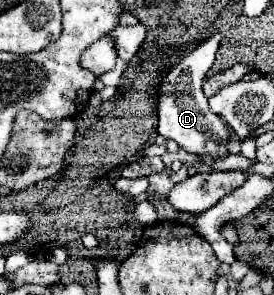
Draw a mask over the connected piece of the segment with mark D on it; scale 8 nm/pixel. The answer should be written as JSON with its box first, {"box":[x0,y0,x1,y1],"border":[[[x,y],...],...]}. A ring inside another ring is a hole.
{"box":[157,34,231,158],"border":[[[213,34],[209,40],[191,48],[183,56],[183,60],[173,70],[169,70],[167,76],[163,78],[163,84],[173,86],[173,90],[167,90],[165,86],[159,90],[159,100],[157,100],[159,126],[157,126],[157,132],[167,140],[175,140],[179,144],[179,148],[183,148],[185,152],[189,152],[193,156],[211,156],[211,158],[229,156],[229,150],[227,150],[227,144],[231,138],[229,128],[225,126],[223,118],[219,118],[217,114],[211,112],[211,108],[207,104],[207,96],[201,90],[205,74],[215,60],[215,52],[219,48],[219,42],[221,42],[221,34]]]}

